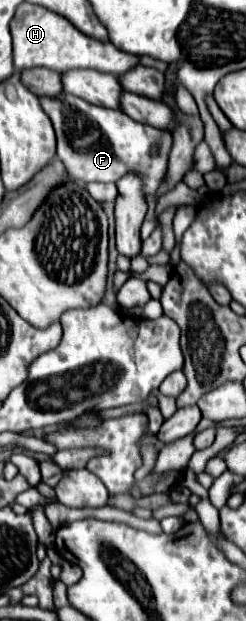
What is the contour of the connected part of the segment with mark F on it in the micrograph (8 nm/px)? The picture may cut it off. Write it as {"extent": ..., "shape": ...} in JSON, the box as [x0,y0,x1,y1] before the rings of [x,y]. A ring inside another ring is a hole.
{"extent":[40,93,172,195],"shape":[[[60,93],[58,97],[40,97],[40,105],[54,125],[58,139],[58,157],[72,179],[80,183],[114,183],[124,173],[138,171],[144,179],[146,195],[154,195],[164,183],[168,171],[168,153],[172,145],[170,133],[132,121],[116,109],[104,109],[68,93]],[[154,145],[160,147],[160,155],[156,157],[150,155],[150,147]]]}

